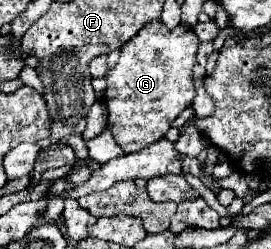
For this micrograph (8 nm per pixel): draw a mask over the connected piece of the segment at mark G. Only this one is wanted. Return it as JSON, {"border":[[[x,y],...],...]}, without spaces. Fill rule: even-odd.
{"border":[[[161,21],[147,23],[129,43],[121,47],[121,57],[113,69],[105,75],[107,89],[103,93],[103,99],[109,109],[109,125],[107,129],[113,133],[115,143],[125,151],[133,153],[153,141],[157,141],[161,135],[165,135],[171,127],[171,123],[179,117],[179,113],[193,103],[195,87],[193,87],[193,59],[197,53],[199,39],[193,33],[191,27],[179,25],[173,31],[169,31]]]}

